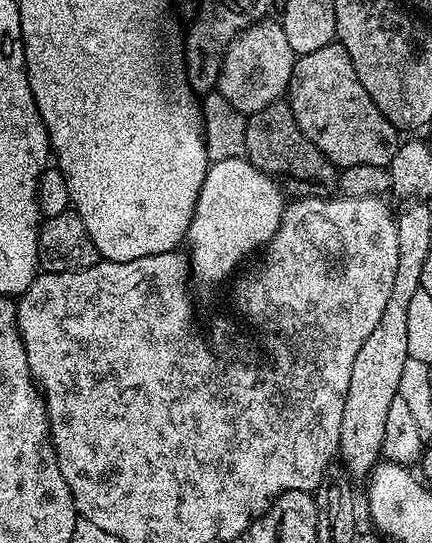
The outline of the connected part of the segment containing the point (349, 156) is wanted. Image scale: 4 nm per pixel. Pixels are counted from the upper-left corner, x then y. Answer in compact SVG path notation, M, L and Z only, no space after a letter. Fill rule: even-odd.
M339 42L296 57L286 100L292 105L292 117L298 122L302 134L306 134L306 138L310 138L310 142L314 142L337 169L350 166L388 168L402 143L401 137L396 137L399 136L398 129L386 119L382 110L378 110L358 78L350 54Z

